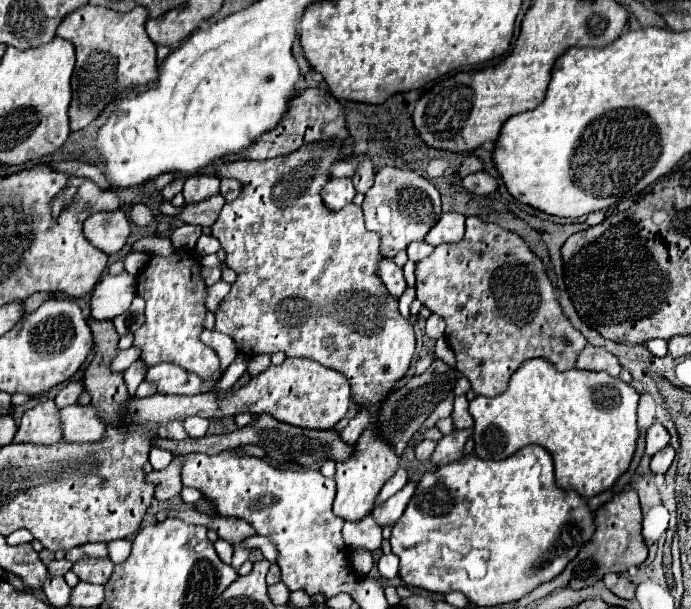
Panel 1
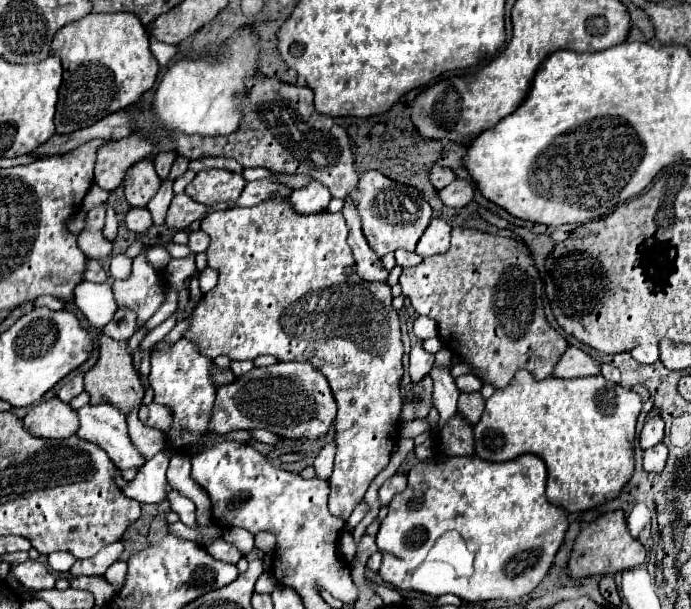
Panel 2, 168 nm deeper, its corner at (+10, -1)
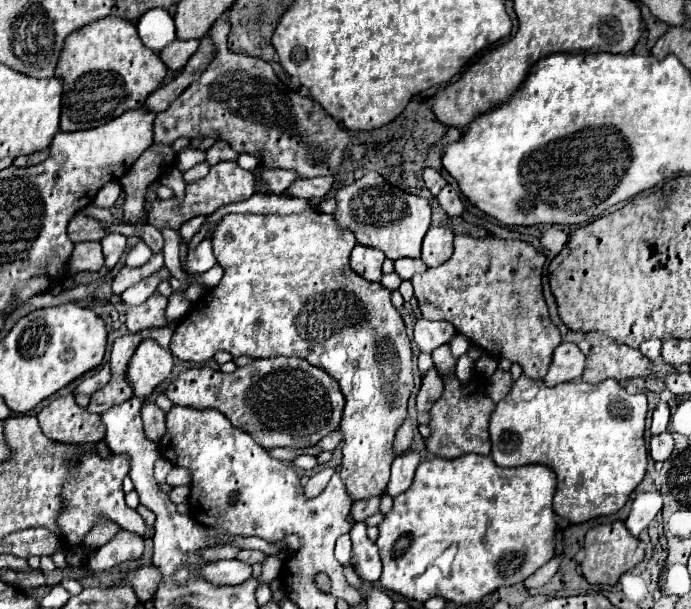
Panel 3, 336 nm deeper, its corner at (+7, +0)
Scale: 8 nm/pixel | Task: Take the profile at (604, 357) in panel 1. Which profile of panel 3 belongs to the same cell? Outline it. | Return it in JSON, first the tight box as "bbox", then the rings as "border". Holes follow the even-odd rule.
{"bbox":[544,342,586,386],"border":[[[562,342],[554,350],[552,364],[548,368],[548,374],[544,376],[544,384],[554,386],[568,380],[580,380],[584,372],[586,356],[580,352],[580,348],[572,342]]]}

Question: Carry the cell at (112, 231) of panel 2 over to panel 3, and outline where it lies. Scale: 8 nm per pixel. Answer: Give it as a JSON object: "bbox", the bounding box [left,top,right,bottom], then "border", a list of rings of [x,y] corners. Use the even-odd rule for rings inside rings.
{"bbox":[102,234,126,268],"border":[[[108,234],[102,238],[102,248],[104,248],[104,258],[106,258],[106,266],[114,268],[120,254],[126,248],[126,236],[122,234]]]}

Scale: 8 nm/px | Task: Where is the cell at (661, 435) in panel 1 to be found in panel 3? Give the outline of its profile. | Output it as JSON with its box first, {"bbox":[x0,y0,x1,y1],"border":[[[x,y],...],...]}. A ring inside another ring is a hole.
{"bbox":[650,402,670,436],"border":[[[660,402],[660,404],[656,406],[656,410],[654,410],[654,414],[652,414],[652,428],[650,428],[652,436],[658,436],[660,432],[666,430],[668,418],[670,418],[670,408],[668,408],[666,402]]]}

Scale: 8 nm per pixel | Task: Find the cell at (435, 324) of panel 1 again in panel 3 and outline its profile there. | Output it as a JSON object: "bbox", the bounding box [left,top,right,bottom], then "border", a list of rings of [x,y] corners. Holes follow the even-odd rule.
{"bbox":[414,318,456,352],"border":[[[420,318],[414,324],[414,342],[422,352],[432,352],[434,348],[446,344],[454,334],[456,330],[448,322],[428,322]]]}

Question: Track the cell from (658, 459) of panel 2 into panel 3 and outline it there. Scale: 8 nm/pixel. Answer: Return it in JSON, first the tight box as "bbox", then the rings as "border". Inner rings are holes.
{"bbox":[650,432,674,462],"border":[[[662,432],[662,434],[658,434],[658,436],[654,436],[650,440],[650,456],[652,456],[654,462],[656,460],[658,462],[668,460],[672,450],[674,450],[674,440],[672,440],[672,436],[668,432]]]}

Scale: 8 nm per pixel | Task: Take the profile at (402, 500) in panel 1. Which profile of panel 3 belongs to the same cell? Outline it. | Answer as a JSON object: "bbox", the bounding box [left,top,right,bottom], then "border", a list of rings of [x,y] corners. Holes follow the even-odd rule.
{"bbox":[386,452,420,496],"border":[[[406,452],[402,456],[398,456],[392,464],[392,476],[386,488],[388,496],[398,496],[402,492],[408,490],[408,486],[412,484],[414,478],[414,470],[420,464],[420,454],[418,452]]]}

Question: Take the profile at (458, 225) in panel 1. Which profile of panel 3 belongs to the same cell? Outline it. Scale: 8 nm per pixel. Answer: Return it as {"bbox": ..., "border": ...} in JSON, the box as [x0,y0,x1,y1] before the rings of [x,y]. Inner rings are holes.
{"bbox":[422,228,454,266],"border":[[[430,228],[422,244],[422,260],[428,266],[440,266],[452,256],[454,234],[448,228]]]}

